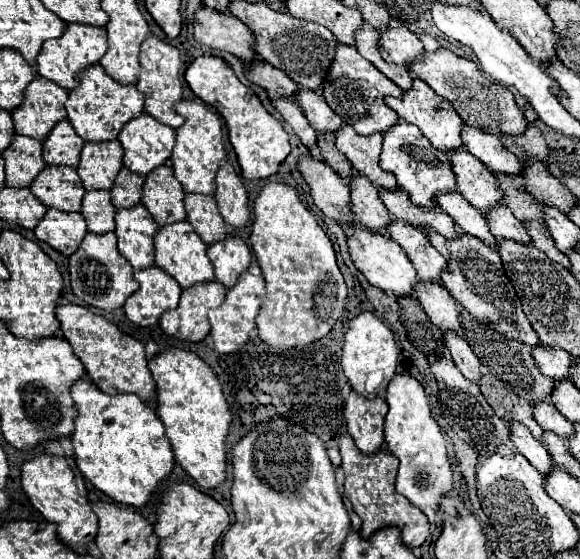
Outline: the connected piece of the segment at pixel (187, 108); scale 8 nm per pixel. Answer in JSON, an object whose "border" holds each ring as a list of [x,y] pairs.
{"border":[[[182,100],[176,106],[178,114],[186,118],[184,126],[176,130],[176,148],[172,152],[172,168],[176,174],[176,180],[182,184],[184,192],[196,192],[196,194],[214,194],[214,178],[216,172],[226,156],[224,140],[222,140],[222,120],[218,112],[208,108],[204,102],[192,102]]]}

